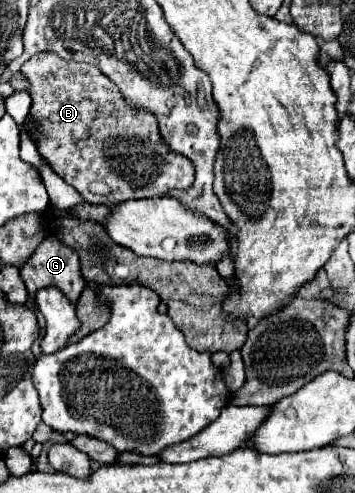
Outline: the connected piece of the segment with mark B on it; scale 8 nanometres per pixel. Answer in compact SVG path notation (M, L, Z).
M43 52L43 54L37 54L37 56L33 56L31 60L27 60L27 62L21 66L21 72L23 72L23 74L27 76L27 80L31 82L31 88L29 88L29 94L31 94L31 100L33 100L33 104L31 104L31 116L39 122L39 128L33 130L31 136L33 136L33 142L37 144L39 154L49 162L49 166L53 168L53 172L57 172L69 186L73 186L87 202L91 202L91 204L105 204L105 206L113 208L113 206L123 204L123 202L127 202L127 200L161 196L161 194L165 194L169 188L187 188L187 186L191 186L191 182L193 182L193 178L195 178L195 168L191 166L191 162L187 162L187 158L183 158L181 154L173 154L173 152L167 150L167 146L163 144L163 140L161 140L161 136L159 136L159 132L157 132L155 116L153 116L151 112L147 112L147 110L137 110L137 108L129 106L129 104L123 100L119 88L117 88L107 76L103 76L103 72L101 72L99 68L95 68L95 66L91 66L91 64L85 64L85 62L63 60L63 58L59 58L57 54L53 54L53 52Z

